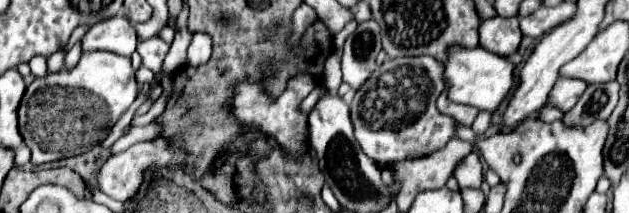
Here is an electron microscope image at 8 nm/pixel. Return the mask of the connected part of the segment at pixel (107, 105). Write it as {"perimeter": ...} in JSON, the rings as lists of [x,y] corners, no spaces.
{"perimeter":[[[85,51],[73,69],[35,79],[19,105],[21,135],[31,149],[31,163],[43,165],[91,151],[109,135],[115,121],[137,99],[137,93],[131,59],[109,51]]]}

